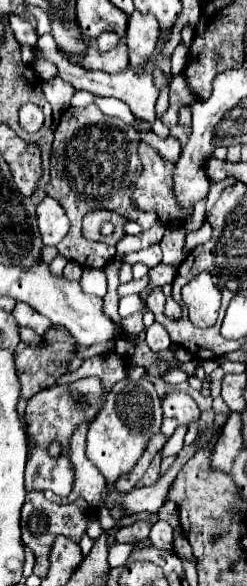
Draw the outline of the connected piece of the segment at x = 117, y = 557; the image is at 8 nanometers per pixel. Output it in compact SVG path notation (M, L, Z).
M146 538L146 540L142 540L142 542L114 544L114 546L110 548L110 554L108 554L108 562L110 562L110 566L114 566L114 568L120 566L120 568L122 568L122 566L126 564L126 560L128 560L128 556L130 556L130 552L132 552L134 548L152 548L152 540Z

